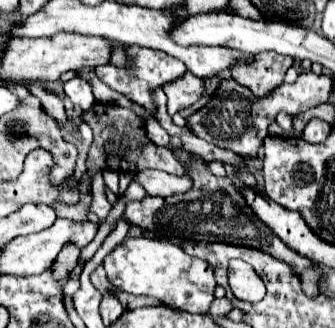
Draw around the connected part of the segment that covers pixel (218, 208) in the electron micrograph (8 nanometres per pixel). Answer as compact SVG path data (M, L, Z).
M198 158L192 160L192 182L194 186L178 196L170 198L150 198L146 196L142 202L132 202L128 204L128 210L140 212L140 228L146 232L152 232L158 236L158 240L168 242L170 238L180 238L184 242L228 242L236 246L248 246L248 248L258 248L266 250L268 254L292 264L296 274L300 276L300 270L304 266L310 266L312 262L308 258L298 256L294 250L288 250L280 238L272 234L264 224L256 222L252 218L252 210L244 206L244 198L238 192L238 186L230 178L216 178L208 172L206 164Z

